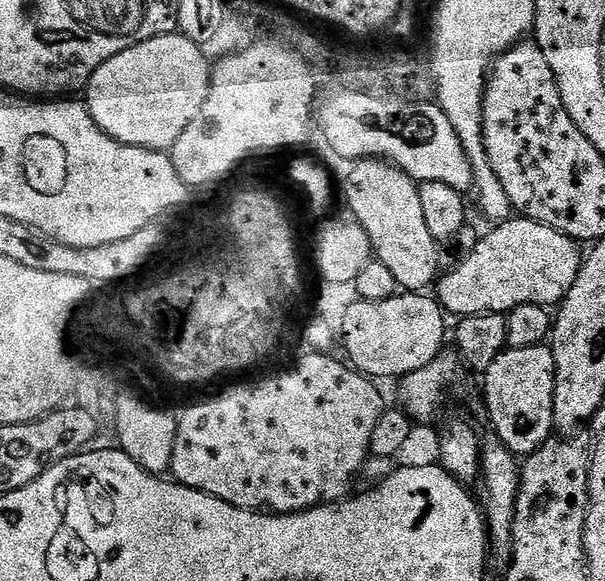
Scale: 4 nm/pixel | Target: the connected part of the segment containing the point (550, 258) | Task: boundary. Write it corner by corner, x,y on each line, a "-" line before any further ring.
521,216
497,223
493,229
491,234
483,233
479,237
472,256
468,256
468,260
464,260
460,268
447,270
441,275
436,286
436,301
443,311
450,316
458,314
457,317
463,319
477,314
507,315
520,308
520,304
536,304
547,308
561,304
572,284
576,284
576,276
584,261
583,251
578,251
581,250
579,243
544,224

